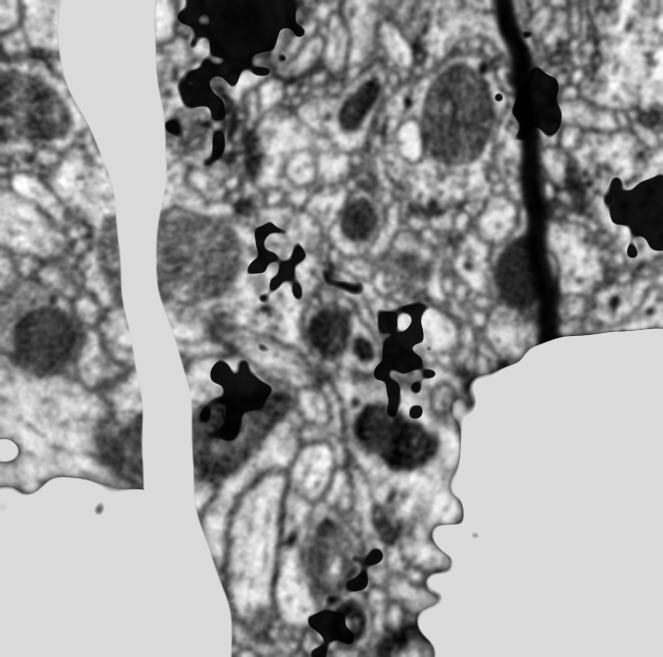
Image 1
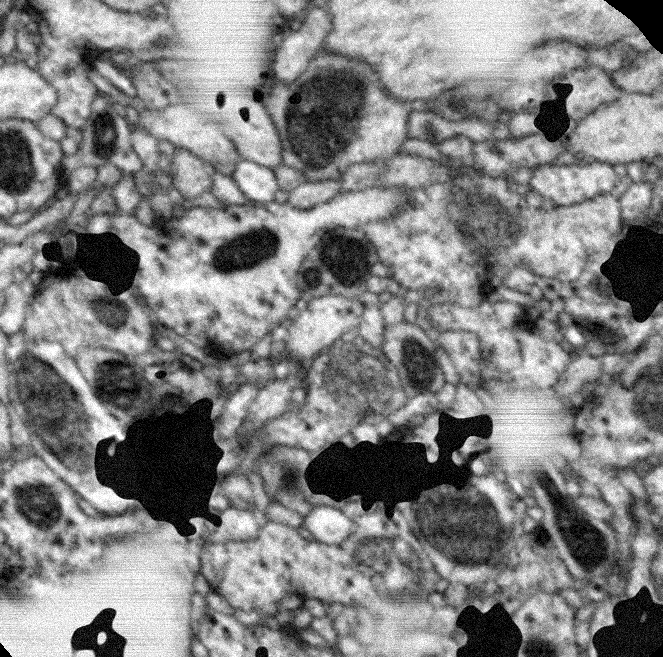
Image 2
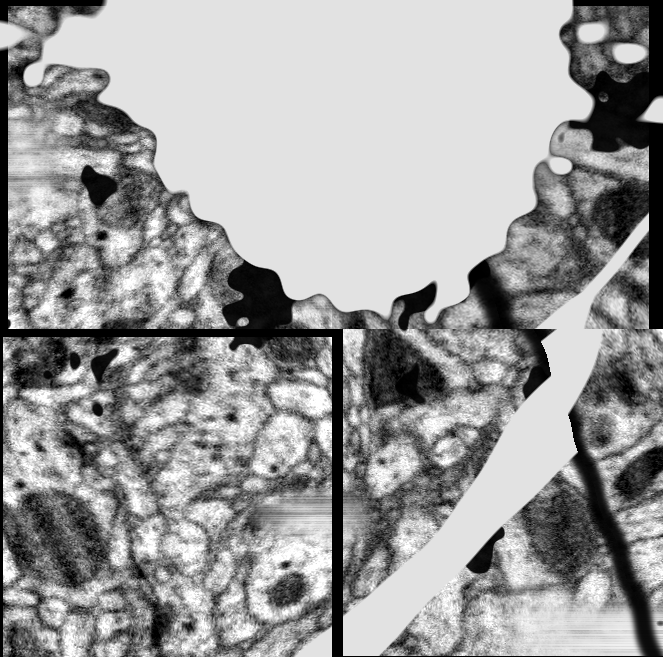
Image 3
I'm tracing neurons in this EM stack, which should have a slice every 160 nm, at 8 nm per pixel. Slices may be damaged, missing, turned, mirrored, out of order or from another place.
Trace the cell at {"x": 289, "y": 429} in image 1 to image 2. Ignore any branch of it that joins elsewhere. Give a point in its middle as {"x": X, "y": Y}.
{"x": 338, "y": 109}

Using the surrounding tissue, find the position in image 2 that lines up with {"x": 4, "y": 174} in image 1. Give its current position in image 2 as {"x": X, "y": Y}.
{"x": 633, "y": 172}

